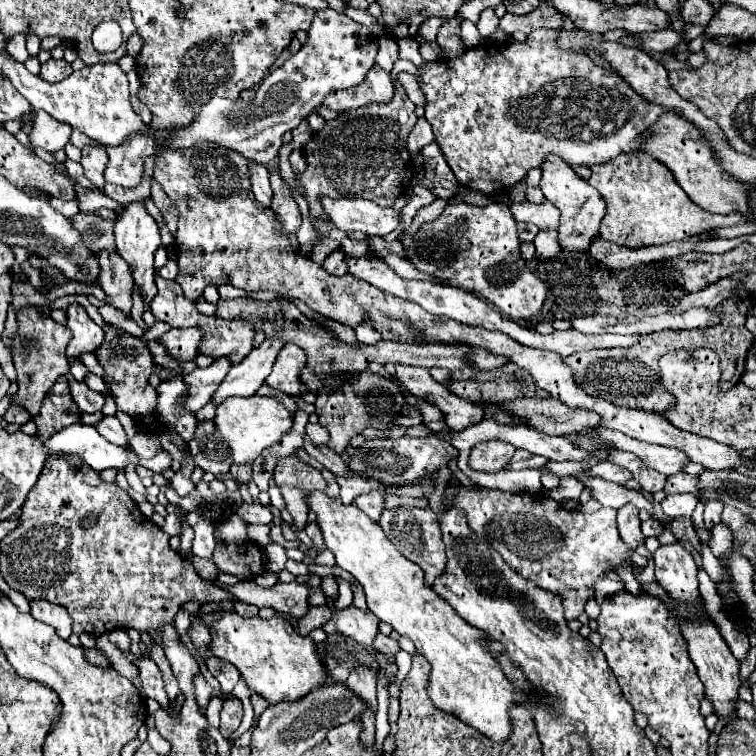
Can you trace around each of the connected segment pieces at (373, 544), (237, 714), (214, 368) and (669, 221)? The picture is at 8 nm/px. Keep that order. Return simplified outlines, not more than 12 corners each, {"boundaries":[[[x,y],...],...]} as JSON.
{"boundaries":[[[304,501],[370,611],[432,663],[428,695],[498,743],[528,693],[354,503]],[[224,701],[220,713],[222,737],[228,739],[240,727],[242,703]],[[230,359],[184,375],[186,407],[200,411],[230,369]],[[644,153],[592,167],[600,237],[662,245],[744,215],[700,209]]]}

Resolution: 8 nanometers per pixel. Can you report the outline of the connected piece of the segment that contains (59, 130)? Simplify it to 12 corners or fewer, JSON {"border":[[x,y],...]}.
{"border":[[36,111],[30,141],[46,151],[60,151],[72,127]]}

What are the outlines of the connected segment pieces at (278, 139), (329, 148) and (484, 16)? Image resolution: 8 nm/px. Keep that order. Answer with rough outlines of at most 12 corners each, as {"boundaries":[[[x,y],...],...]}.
{"boundaries":[[[314,15],[256,99],[212,97],[164,147],[210,141],[268,165],[330,91],[366,79],[378,37]],[[400,83],[370,115],[326,121],[304,147],[320,197],[392,207],[410,189],[414,103]],[[494,9],[480,13],[476,27],[484,39],[498,29]]]}

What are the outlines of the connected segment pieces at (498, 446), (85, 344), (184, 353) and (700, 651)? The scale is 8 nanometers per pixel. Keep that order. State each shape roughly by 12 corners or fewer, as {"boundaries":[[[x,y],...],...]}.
{"boundaries":[[[504,441],[472,447],[470,467],[496,473],[516,447]],[[68,305],[66,355],[78,359],[104,343],[82,305]],[[200,327],[170,329],[160,345],[178,361],[192,361],[202,339]],[[682,619],[714,715],[736,721],[738,659],[714,623]]]}

